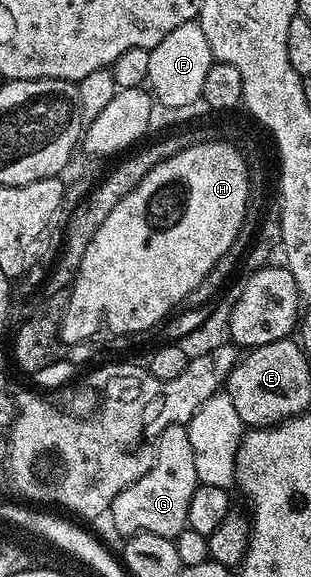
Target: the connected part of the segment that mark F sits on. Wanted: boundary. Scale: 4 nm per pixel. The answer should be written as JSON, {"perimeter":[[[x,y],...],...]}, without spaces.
{"perimeter":[[[197,20],[184,23],[176,27],[148,55],[148,82],[149,92],[153,100],[158,101],[166,109],[186,109],[195,100],[201,98],[204,91],[204,78],[215,63],[212,47],[208,47],[208,39],[204,39],[204,31]]]}

